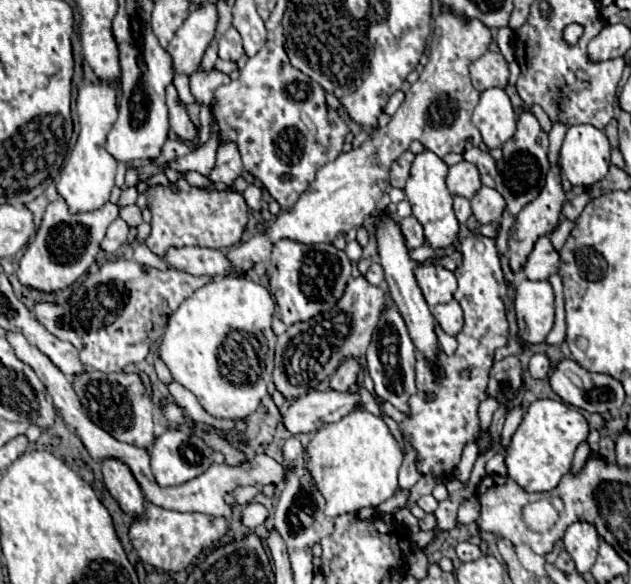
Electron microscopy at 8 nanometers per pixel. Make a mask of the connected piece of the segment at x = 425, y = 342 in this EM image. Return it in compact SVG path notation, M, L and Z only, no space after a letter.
M390 214L382 216L378 228L376 228L376 238L378 238L378 254L380 254L380 264L384 268L384 276L386 276L386 284L390 290L390 296L398 308L398 312L402 314L406 326L408 326L408 334L418 350L418 354L426 360L426 362L436 362L436 354L440 354L440 342L436 336L436 324L434 324L434 316L422 296L422 290L414 278L414 268L416 262L408 256L408 248L404 246L404 238L400 234L400 226L390 218Z

